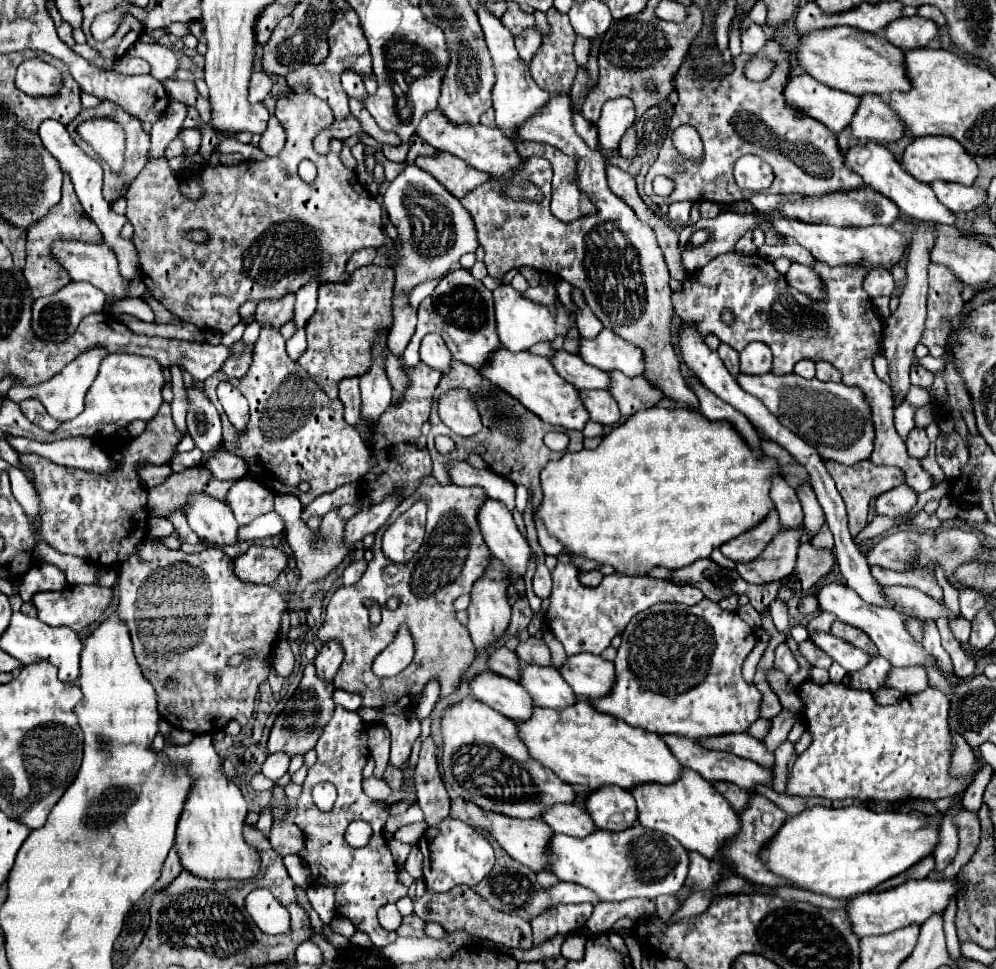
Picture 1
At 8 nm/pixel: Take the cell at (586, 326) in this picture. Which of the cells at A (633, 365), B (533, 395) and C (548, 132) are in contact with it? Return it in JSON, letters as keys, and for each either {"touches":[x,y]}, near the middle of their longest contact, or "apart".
{"A":{"touches":[592,337]},"B":"apart","C":{"touches":[588,307]}}

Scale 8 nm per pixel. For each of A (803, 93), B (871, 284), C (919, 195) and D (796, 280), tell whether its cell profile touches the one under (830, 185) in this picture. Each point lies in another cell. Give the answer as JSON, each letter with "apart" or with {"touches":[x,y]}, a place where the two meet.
{"A":{"touches":[802,111]},"B":"apart","C":{"touches":[852,169]},"D":"apart"}

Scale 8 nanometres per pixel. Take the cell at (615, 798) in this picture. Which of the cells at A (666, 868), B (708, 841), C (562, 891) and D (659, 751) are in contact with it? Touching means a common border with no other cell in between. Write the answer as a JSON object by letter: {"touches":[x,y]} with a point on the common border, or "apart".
{"A":{"touches":[617,831]},"B":{"touches":[636,806]},"C":"apart","D":{"touches":[612,785]}}

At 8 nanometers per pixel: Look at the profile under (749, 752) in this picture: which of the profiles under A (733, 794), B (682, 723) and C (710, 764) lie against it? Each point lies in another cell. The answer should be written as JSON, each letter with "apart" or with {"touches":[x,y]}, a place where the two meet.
{"A":"apart","B":{"touches":[722,734]},"C":{"touches":[735,755]}}

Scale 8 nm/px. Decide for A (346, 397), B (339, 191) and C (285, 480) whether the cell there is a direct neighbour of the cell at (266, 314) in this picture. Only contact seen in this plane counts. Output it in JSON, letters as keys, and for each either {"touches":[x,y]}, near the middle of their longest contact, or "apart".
{"A":"apart","B":{"touches":[277,298]},"C":{"touches":[271,325]}}

